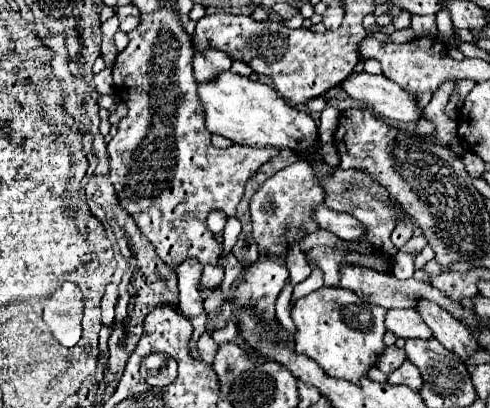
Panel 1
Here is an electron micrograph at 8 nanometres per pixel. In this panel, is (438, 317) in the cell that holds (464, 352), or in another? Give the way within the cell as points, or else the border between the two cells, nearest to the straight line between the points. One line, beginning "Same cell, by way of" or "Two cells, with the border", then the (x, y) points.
Same cell, by way of (450, 336)

